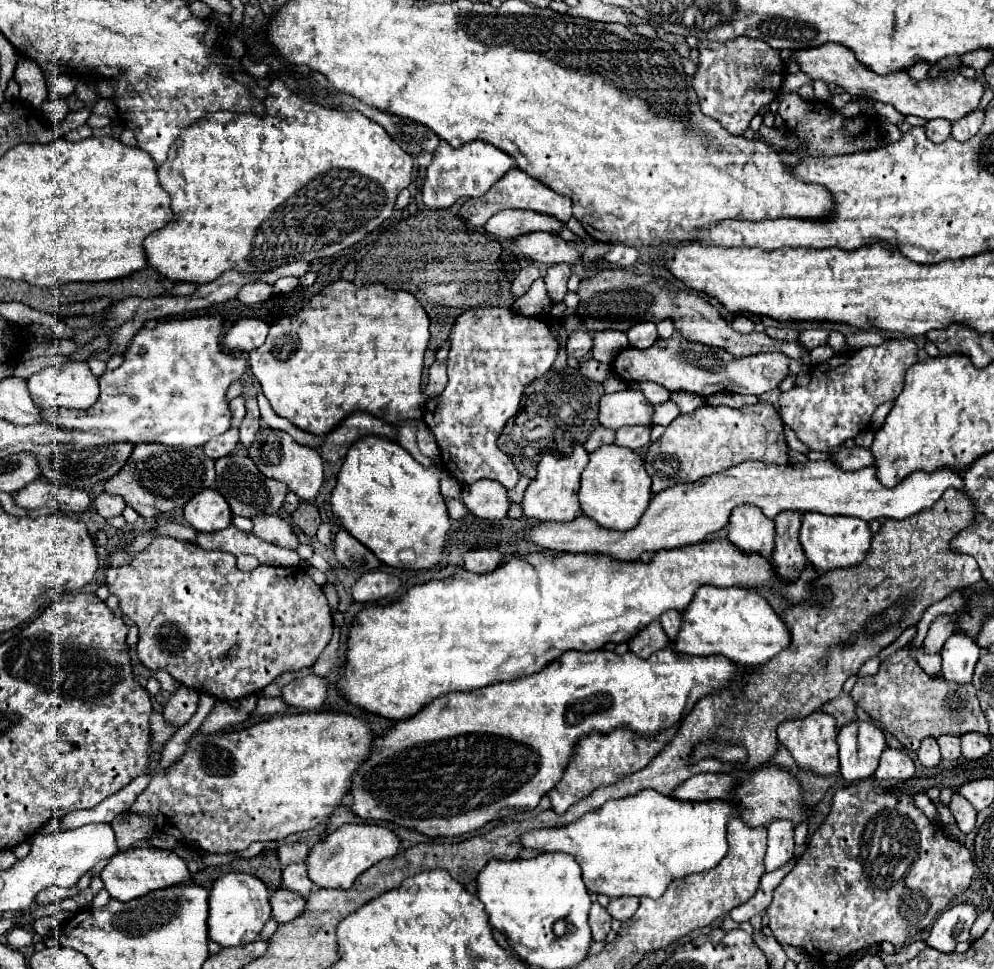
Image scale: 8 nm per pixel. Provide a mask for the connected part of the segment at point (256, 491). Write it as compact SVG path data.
M226 455L216 461L216 489L228 501L234 515L248 517L248 519L260 513L276 515L286 497L286 485L264 477L254 465L254 461L244 455Z

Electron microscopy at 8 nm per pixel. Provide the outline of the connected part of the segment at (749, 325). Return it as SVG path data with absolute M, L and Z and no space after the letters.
M736 315L730 321L730 325L732 325L732 329L736 329L740 333L752 333L752 329L754 329L754 323L748 317L742 317L742 315Z

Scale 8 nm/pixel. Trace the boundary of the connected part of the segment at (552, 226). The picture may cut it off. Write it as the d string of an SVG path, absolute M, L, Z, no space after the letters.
M504 209L496 213L486 225L488 233L494 233L498 239L514 239L524 233L532 231L546 231L558 235L564 227L562 221L558 221L552 215L536 213L536 211L520 211L520 209Z

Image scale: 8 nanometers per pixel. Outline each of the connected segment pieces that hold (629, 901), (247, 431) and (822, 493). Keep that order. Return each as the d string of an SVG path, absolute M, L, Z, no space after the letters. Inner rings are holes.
M616 897L610 899L608 905L608 913L618 921L626 921L636 913L636 909L638 909L638 897Z
M248 397L246 399L246 417L240 425L240 445L244 447L244 451L248 451L252 447L252 441L258 431L260 431L258 403L256 403L256 397Z
M746 461L724 473L704 477L696 483L674 485L656 493L642 515L640 523L630 531L608 531L596 521L580 515L570 523L538 523L526 529L524 537L548 551L556 553L592 553L606 555L618 561L636 561L644 551L658 553L692 543L702 543L706 535L720 531L738 505L756 505L762 513L774 519L780 511L818 511L826 515L848 515L864 521L872 519L908 519L924 509L930 509L940 495L950 489L962 489L964 477L956 469L938 469L932 473L914 471L896 487L884 487L876 477L876 467L844 471L834 461L806 461L802 465L768 465Z

